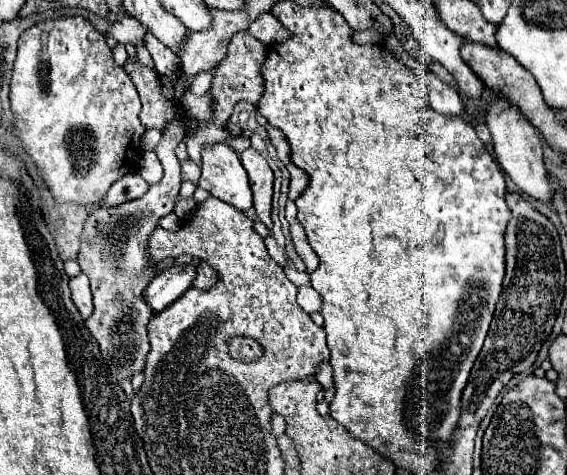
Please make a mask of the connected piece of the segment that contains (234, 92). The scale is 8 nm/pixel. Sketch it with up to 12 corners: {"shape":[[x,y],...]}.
{"shape":[[231,39],[211,83],[213,121],[225,127],[239,101],[263,95],[267,45]]}

